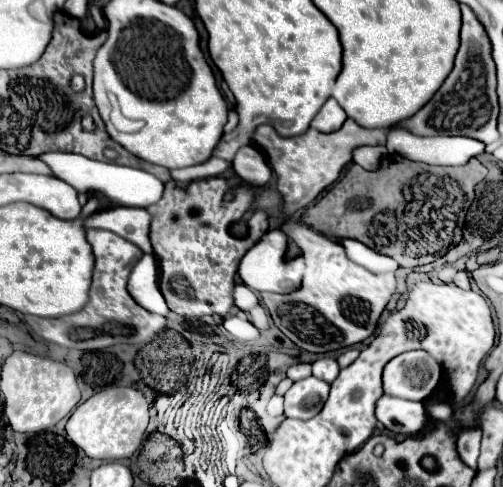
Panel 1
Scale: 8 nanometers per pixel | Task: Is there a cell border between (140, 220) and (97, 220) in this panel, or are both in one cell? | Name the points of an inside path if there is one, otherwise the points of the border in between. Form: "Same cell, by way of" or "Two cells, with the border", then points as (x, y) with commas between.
Same cell, by way of (118, 218)

